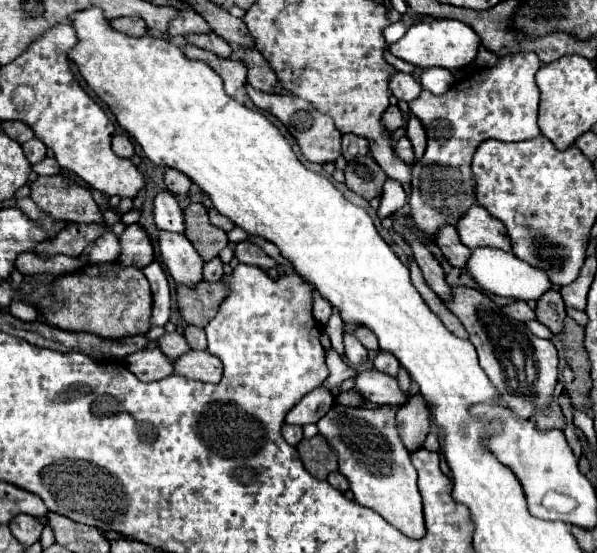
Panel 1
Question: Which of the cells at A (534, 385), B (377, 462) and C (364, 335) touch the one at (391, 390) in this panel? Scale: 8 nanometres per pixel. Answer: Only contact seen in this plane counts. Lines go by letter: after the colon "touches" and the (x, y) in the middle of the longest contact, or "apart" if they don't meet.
A: apart
B: touches (389, 403)
C: apart

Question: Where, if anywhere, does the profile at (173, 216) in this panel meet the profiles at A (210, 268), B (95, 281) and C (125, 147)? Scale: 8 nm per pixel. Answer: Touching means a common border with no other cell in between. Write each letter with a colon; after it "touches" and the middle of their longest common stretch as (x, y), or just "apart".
A: apart
B: apart
C: apart

